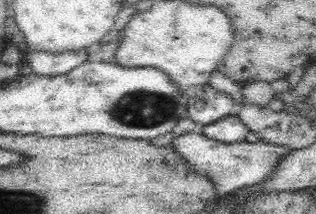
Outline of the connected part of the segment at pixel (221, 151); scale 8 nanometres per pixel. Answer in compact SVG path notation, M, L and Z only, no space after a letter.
M199 129L177 135L172 140L171 146L189 162L193 171L212 181L217 197L230 194L241 187L250 187L267 181L280 158L292 151L292 148L286 146L267 144L261 141L256 143L241 141L231 144L217 142L207 138Z

